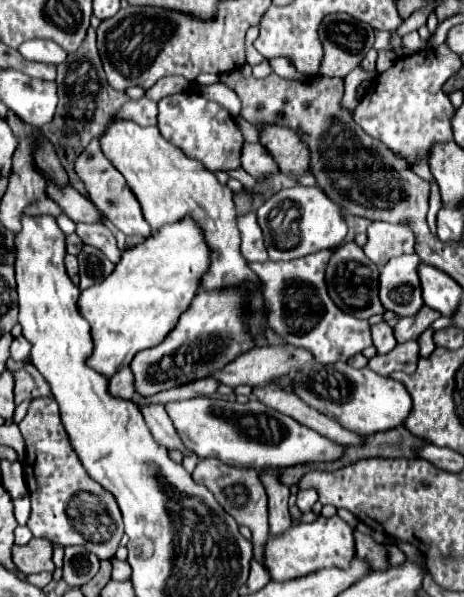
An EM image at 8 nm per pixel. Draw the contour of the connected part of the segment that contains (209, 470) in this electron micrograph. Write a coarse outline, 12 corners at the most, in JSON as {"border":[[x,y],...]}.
{"border":[[200,459],[202,483],[252,535],[268,535],[268,497],[254,469]]}

